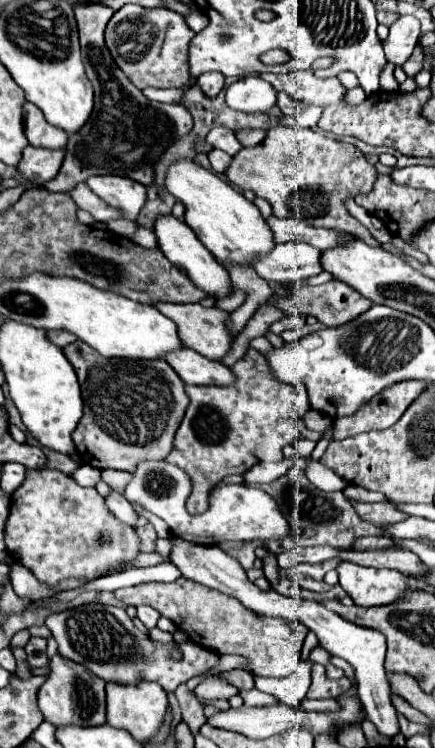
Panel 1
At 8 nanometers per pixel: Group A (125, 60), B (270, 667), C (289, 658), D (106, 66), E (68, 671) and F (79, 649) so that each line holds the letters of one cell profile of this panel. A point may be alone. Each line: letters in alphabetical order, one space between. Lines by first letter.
A
B C
D
E
F

